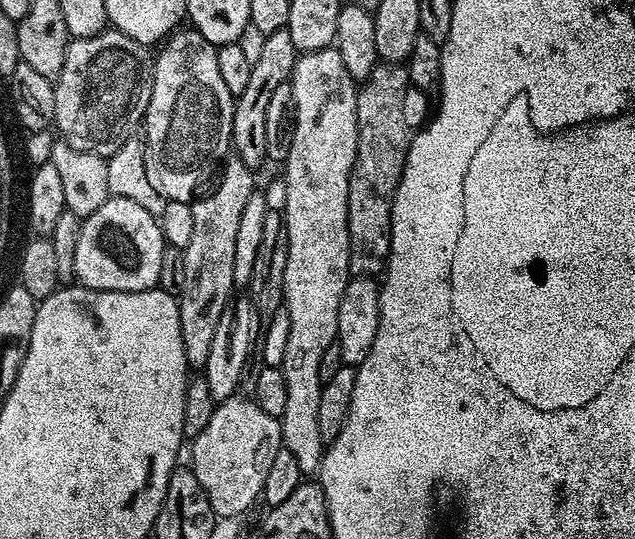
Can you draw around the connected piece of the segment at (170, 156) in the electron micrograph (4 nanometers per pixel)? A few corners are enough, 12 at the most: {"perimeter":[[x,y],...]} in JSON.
{"perimeter":[[179,29],[154,56],[145,173],[191,203],[228,158],[236,96]]}

